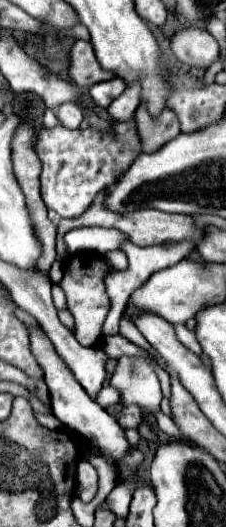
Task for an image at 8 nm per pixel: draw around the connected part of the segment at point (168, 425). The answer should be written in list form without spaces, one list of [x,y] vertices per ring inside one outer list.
[[[159,409],[156,413],[156,424],[157,428],[164,432],[167,435],[179,437],[185,439],[182,433],[177,429],[176,424],[173,422],[171,418],[163,414],[161,409]]]

